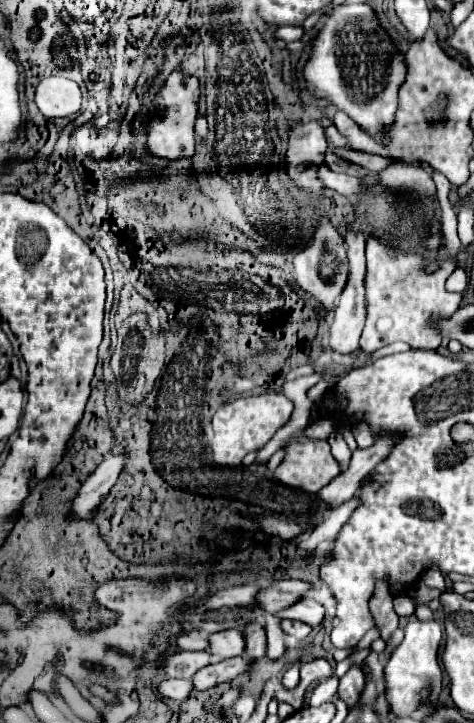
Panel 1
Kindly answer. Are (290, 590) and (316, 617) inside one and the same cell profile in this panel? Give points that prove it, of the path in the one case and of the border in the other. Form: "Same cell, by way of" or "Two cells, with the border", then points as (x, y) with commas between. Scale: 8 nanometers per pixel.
Two cells, with the border (276, 615), (280, 610), (296, 603), (298, 598), (309, 593)

